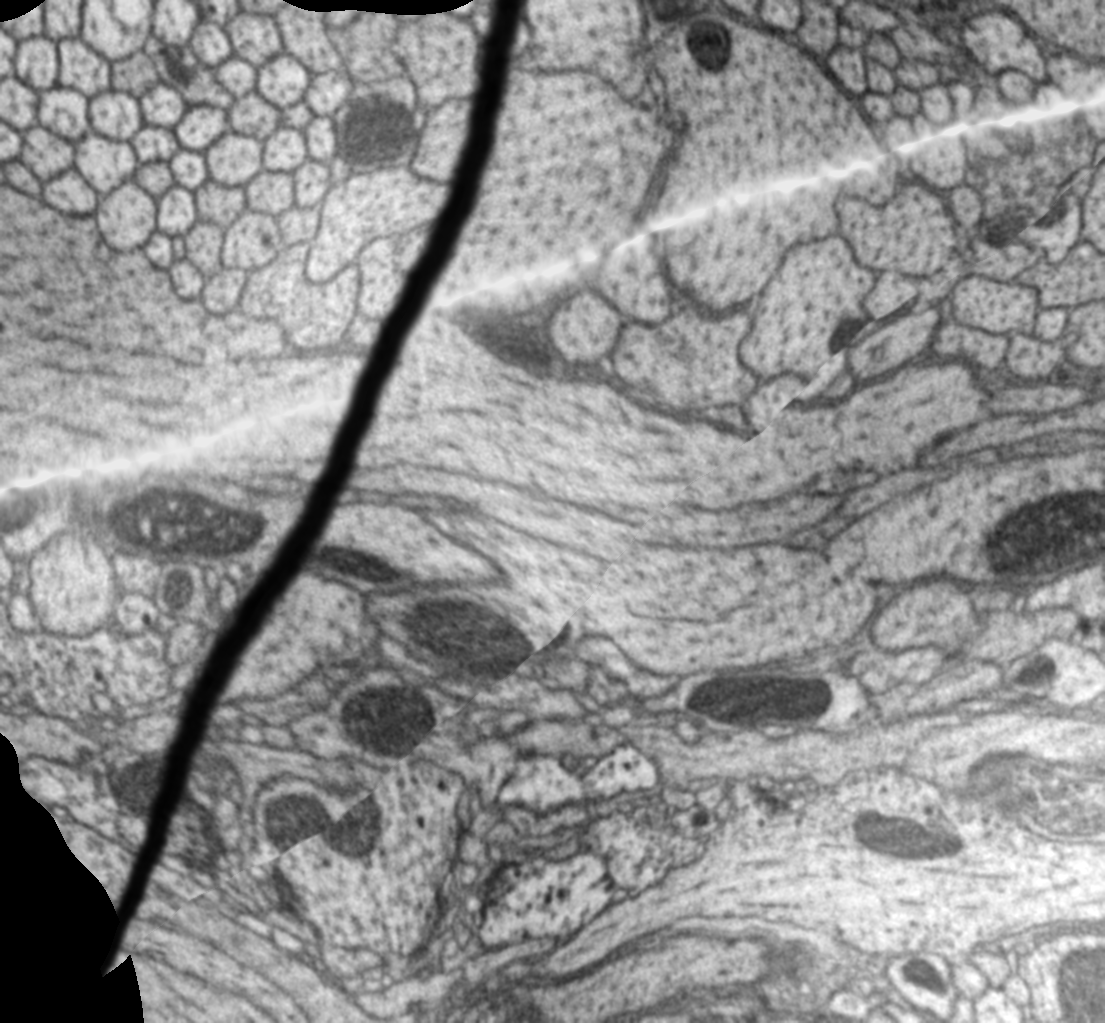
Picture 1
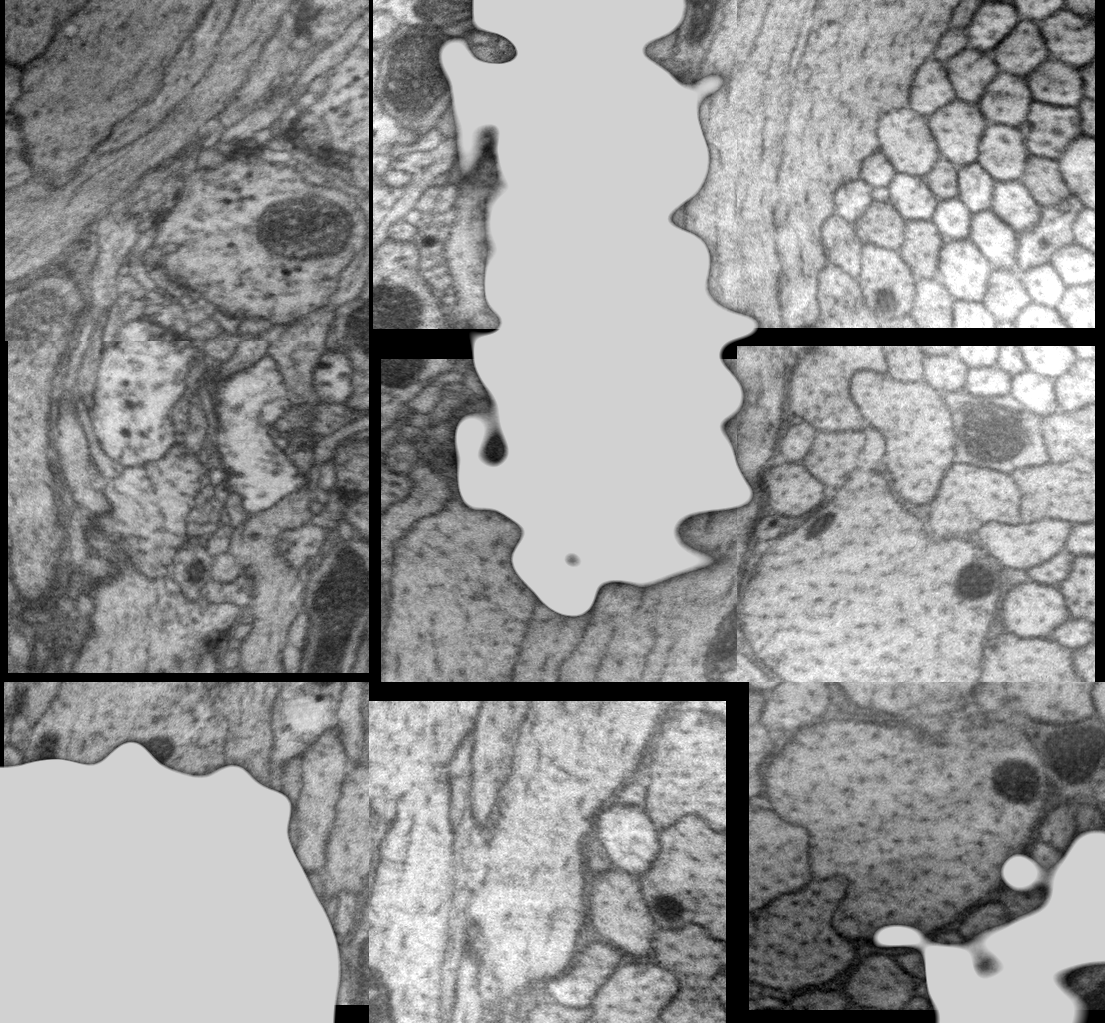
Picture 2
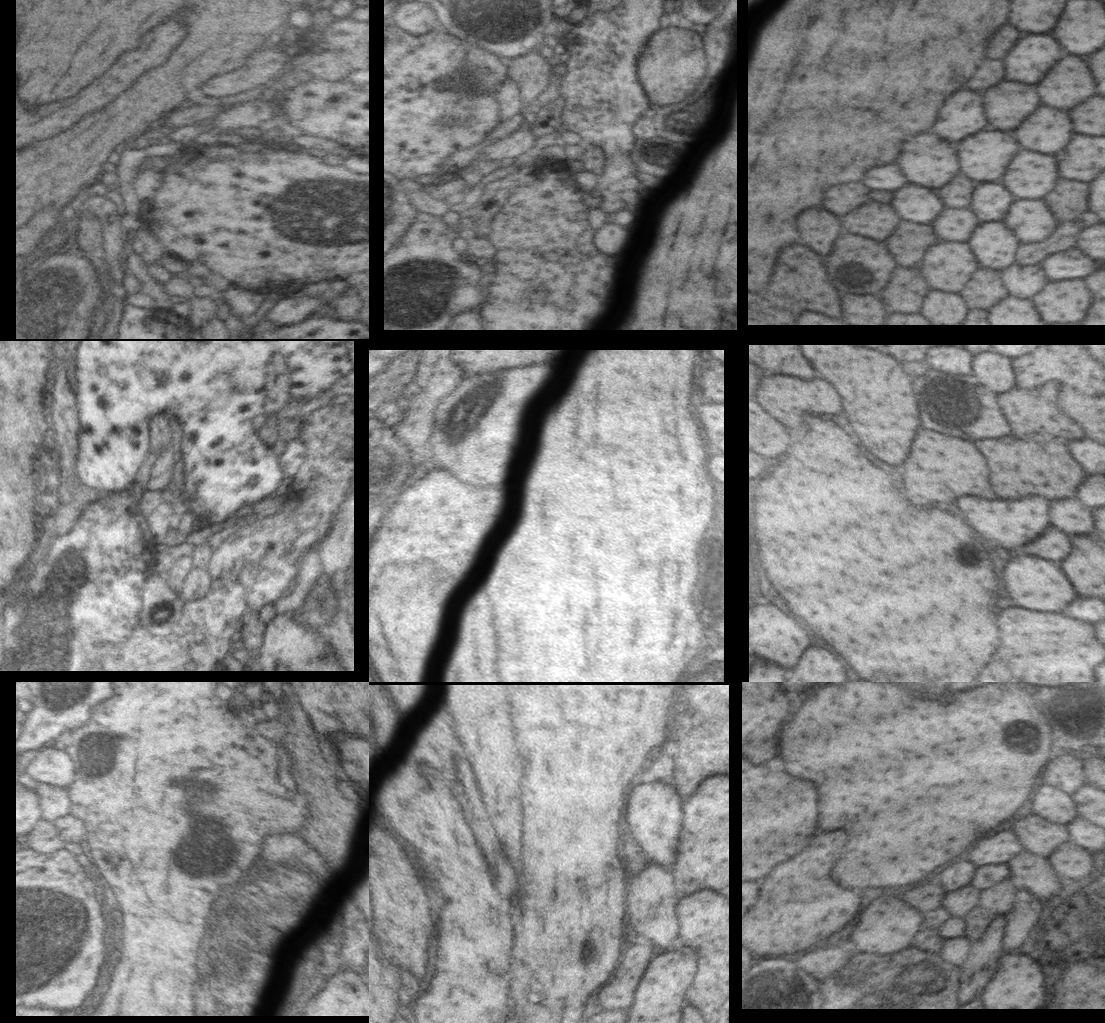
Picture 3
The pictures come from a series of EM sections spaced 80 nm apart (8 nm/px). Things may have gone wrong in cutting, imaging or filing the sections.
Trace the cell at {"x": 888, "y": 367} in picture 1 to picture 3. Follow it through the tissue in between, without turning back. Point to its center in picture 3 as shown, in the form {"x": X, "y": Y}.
{"x": 650, "y": 913}

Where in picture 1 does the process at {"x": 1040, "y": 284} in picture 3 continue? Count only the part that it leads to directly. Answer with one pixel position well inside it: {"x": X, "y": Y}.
{"x": 238, "y": 76}

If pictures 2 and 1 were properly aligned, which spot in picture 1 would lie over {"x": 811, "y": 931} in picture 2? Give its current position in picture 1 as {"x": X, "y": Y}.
{"x": 892, "y": 220}

